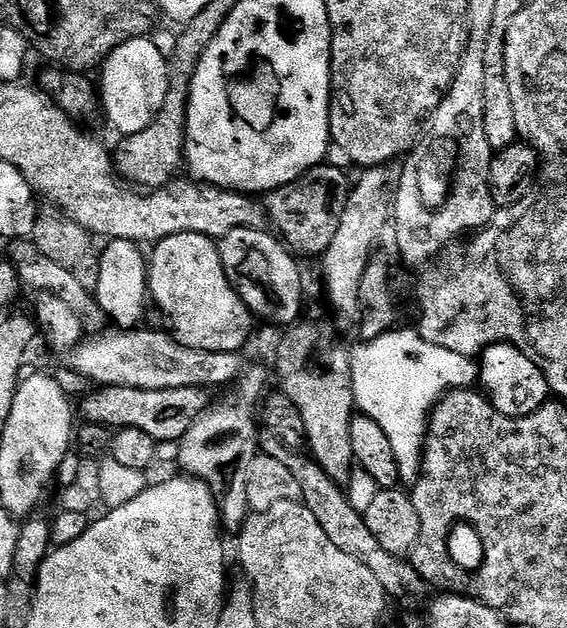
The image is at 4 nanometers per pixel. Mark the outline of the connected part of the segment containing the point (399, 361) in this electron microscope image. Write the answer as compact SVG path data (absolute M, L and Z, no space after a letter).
M392 328L381 336L364 341L363 350L354 351L351 375L356 407L381 424L397 456L402 485L410 488L423 464L427 419L436 402L451 390L474 387L479 368L472 359L449 352L449 348L429 344L419 335L418 329L399 329Z

